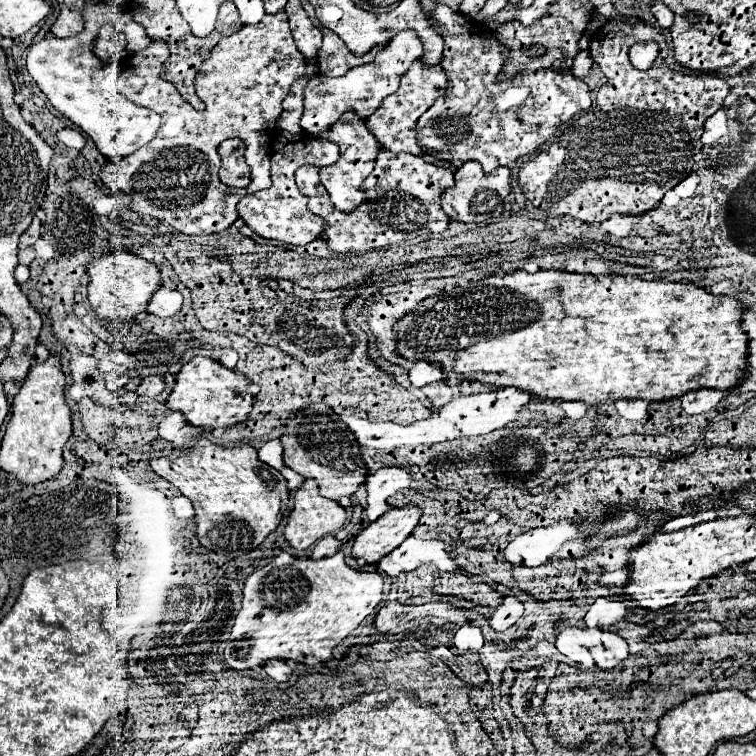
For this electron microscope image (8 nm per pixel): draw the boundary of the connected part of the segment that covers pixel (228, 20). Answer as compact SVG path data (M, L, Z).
M222 3L214 31L234 31L234 29L240 29L240 25L242 25L242 21L236 13L236 5Z

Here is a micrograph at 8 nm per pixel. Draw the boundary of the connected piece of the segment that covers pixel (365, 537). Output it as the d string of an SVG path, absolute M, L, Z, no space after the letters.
M398 507L398 509L390 509L388 513L384 513L378 521L370 523L356 539L352 545L352 557L356 559L364 559L366 563L378 563L384 555L388 555L390 551L394 551L408 535L412 535L414 527L418 525L422 517L422 511L418 507Z

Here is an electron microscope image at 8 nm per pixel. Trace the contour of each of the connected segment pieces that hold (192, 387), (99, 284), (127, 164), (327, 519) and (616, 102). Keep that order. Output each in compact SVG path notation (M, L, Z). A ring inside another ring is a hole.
M194 357L176 375L176 385L168 397L166 407L170 411L180 411L188 423L202 429L232 427L244 423L252 411L254 397L248 393L248 383L244 377L222 367L210 357Z
M108 253L96 257L88 267L88 301L102 321L134 321L140 313L146 311L150 297L160 289L162 275L154 263L148 263L132 253Z
M276 13L266 15L258 25L244 25L238 33L220 39L220 43L210 51L210 57L200 65L198 71L198 97L204 99L206 111L196 111L188 107L188 103L178 95L176 87L168 81L162 81L160 69L164 61L170 56L170 51L164 41L154 41L144 53L138 53L134 57L126 57L118 63L120 69L120 83L118 89L124 93L130 101L136 105L144 105L156 113L162 115L162 125L158 129L158 135L152 143L138 149L136 153L122 157L122 159L108 159L108 163L100 171L100 179L112 193L124 193L130 195L130 209L142 215L156 217L160 221L166 221L176 231L186 235L210 235L220 233L228 229L236 219L236 203L250 193L256 193L260 189L266 189L272 185L270 181L270 141L272 131L276 125L276 119L282 113L282 101L290 91L290 85L294 79L298 79L304 73L306 59L296 49L296 43L292 39L290 27L288 27L288 15ZM230 137L240 137L246 141L248 149L248 165L252 169L252 181L244 189L232 189L220 183L218 169L220 169L220 157L216 153L216 147Z
M306 479L304 485L298 491L294 491L294 509L288 517L288 525L284 527L284 537L294 549L308 549L324 535L330 535L342 529L346 523L348 523L346 509L340 503L322 497L318 491L318 483L314 479Z
M628 19L608 21L592 35L590 55L608 77L608 81L600 87L596 103L588 109L588 113L572 121L560 135L560 141L540 149L540 153L526 161L518 171L518 187L522 189L526 199L532 201L532 205L536 205L538 209L546 211L550 217L570 215L584 223L602 223L614 213L646 213L662 201L666 191L686 179L686 169L692 169L694 155L702 149L700 135L704 121L722 107L726 95L730 93L730 85L716 75L688 75L678 69L670 69L664 63L668 55L664 49L660 51L660 57L656 59L652 69L634 69L628 59L630 45L650 39L658 41L660 47L668 47L664 35L642 21L636 25L632 25Z

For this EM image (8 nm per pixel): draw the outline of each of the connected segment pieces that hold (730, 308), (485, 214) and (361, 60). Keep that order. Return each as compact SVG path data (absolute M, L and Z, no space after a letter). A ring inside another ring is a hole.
M462 265L454 273L430 273L428 291L432 295L412 309L412 313L406 313L412 321L394 325L396 345L404 345L404 349L396 349L396 355L408 361L440 363L446 373L446 385L480 381L496 387L516 387L540 399L584 401L592 405L606 399L662 401L696 389L728 391L746 373L748 337L740 327L740 315L746 309L734 297L710 295L694 283L644 281L640 277L626 283L622 275L580 275L566 271L514 271L486 275L484 283L478 283L478 275L472 271L472 265ZM668 329L708 329L708 335Z
M464 163L458 171L456 171L456 185L446 189L442 193L442 209L444 213L454 219L454 221L462 221L462 223L490 223L494 219L498 219L502 215L502 205L506 195L512 191L510 185L510 169L508 167L498 167L494 169L490 175L482 171L480 163Z
M322 27L322 35L324 35L324 41L322 41L322 47L318 51L318 67L320 67L320 73L326 73L326 75L348 73L350 67L370 63L376 57L376 53L380 53L380 49L382 49L382 47L376 47L370 53L356 57L342 43L342 39L338 35L330 33L326 27Z

